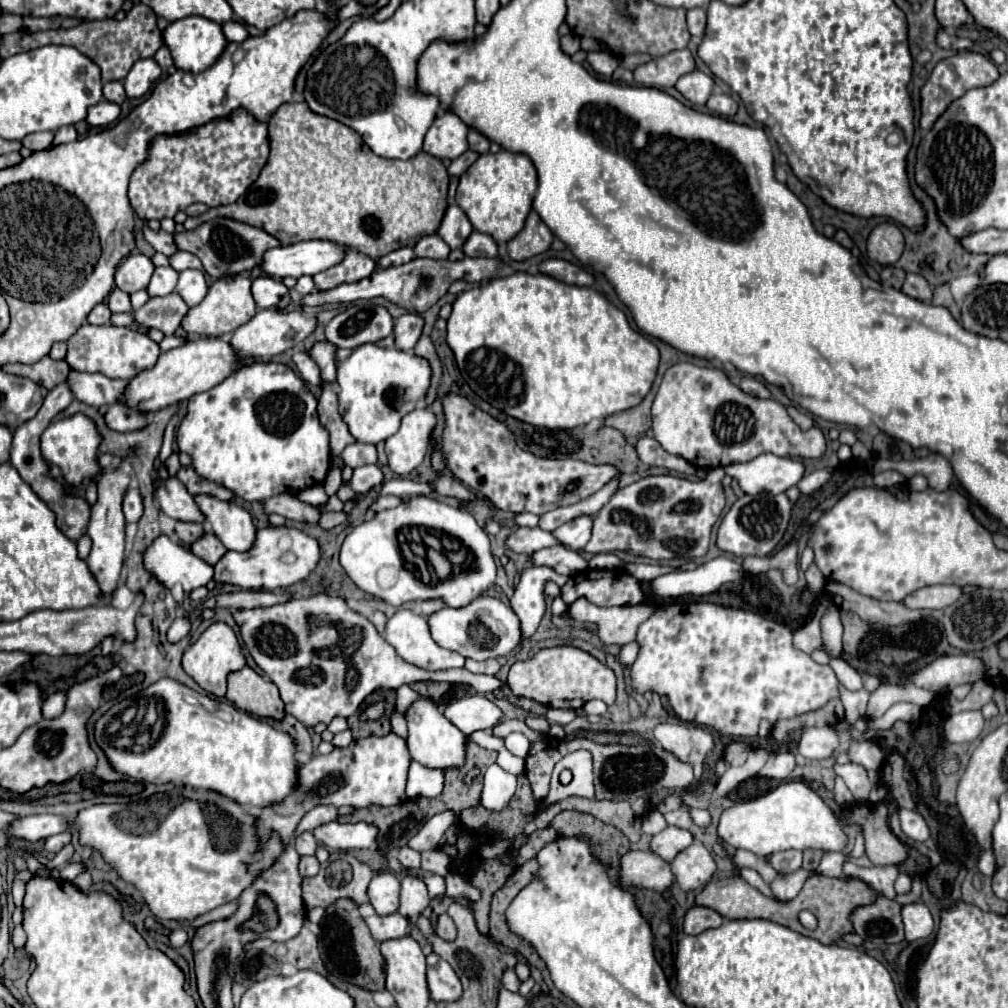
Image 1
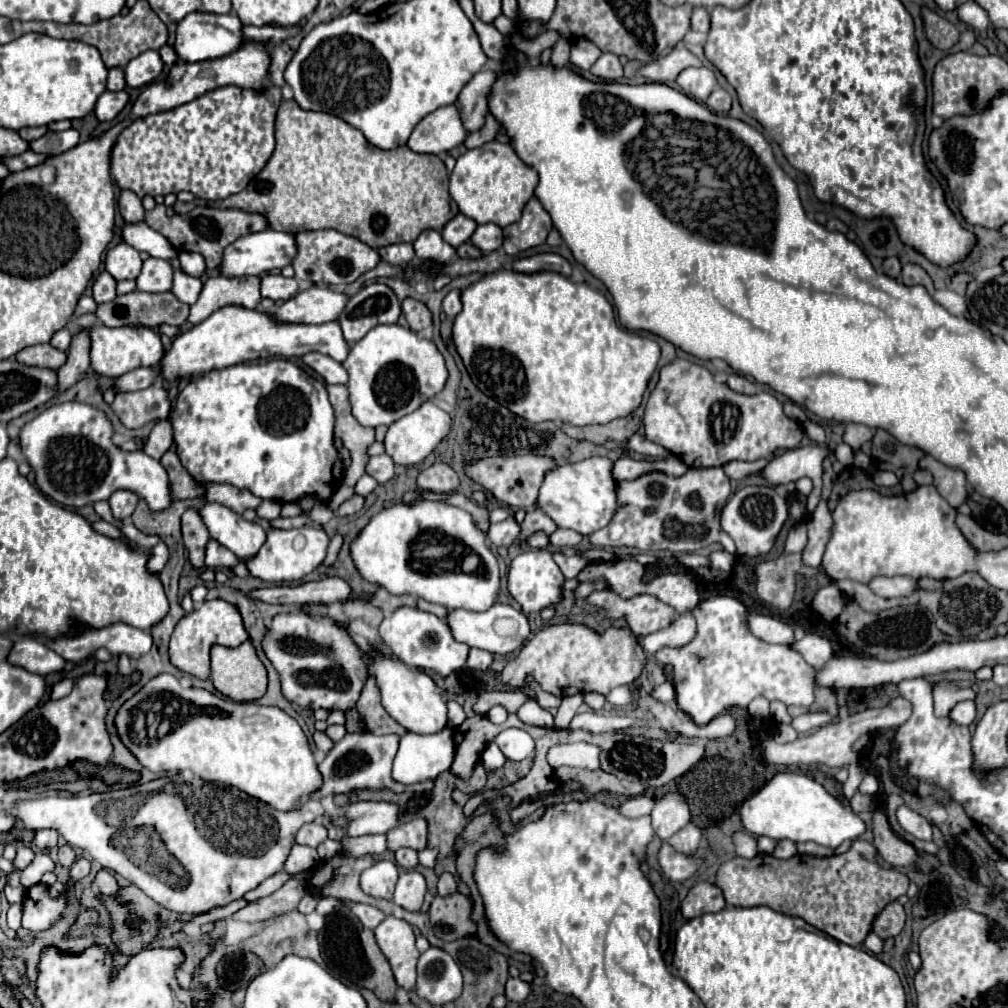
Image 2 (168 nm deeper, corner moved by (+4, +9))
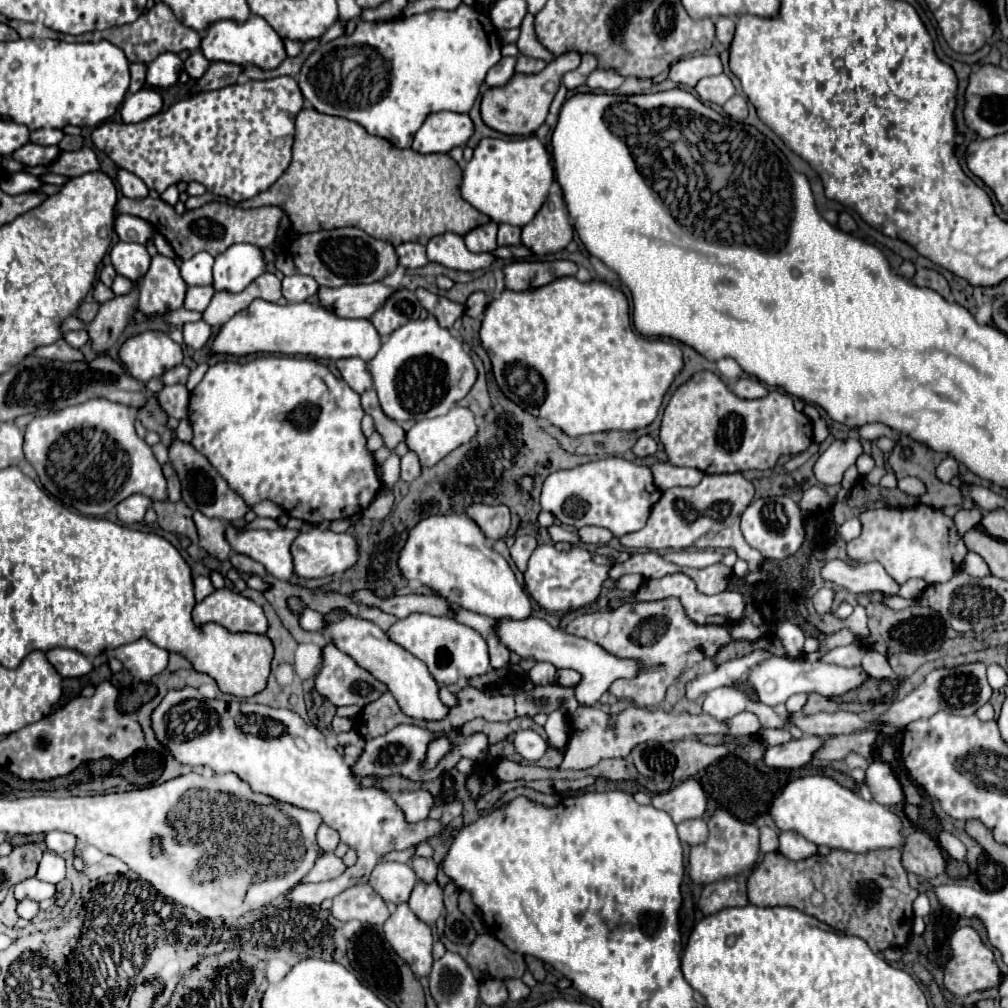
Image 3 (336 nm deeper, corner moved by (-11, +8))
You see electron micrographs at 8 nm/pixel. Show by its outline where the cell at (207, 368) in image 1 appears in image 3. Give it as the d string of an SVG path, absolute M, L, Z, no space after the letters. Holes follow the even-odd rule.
M264 299L252 301L250 309L236 313L224 323L212 339L214 355L244 357L252 353L280 353L280 355L308 355L318 359L344 359L360 357L370 361L382 341L368 319L340 319L316 303L268 303Z

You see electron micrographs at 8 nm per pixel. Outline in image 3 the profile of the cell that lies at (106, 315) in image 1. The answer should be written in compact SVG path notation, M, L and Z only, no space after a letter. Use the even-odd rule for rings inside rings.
M84 301L82 305L80 305L80 309L78 309L78 319L82 319L86 325L96 317L96 313L98 313L98 309L100 309L100 303L98 301Z

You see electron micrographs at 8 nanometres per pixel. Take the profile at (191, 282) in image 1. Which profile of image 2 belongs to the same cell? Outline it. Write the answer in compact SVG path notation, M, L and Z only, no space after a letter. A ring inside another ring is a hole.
M177 258L171 260L171 266L173 266L173 270L175 270L171 292L173 292L181 302L185 302L185 304L195 304L197 298L199 298L199 292L201 292L201 288L203 288L201 280L183 274L181 268L179 268L179 260L177 260Z

